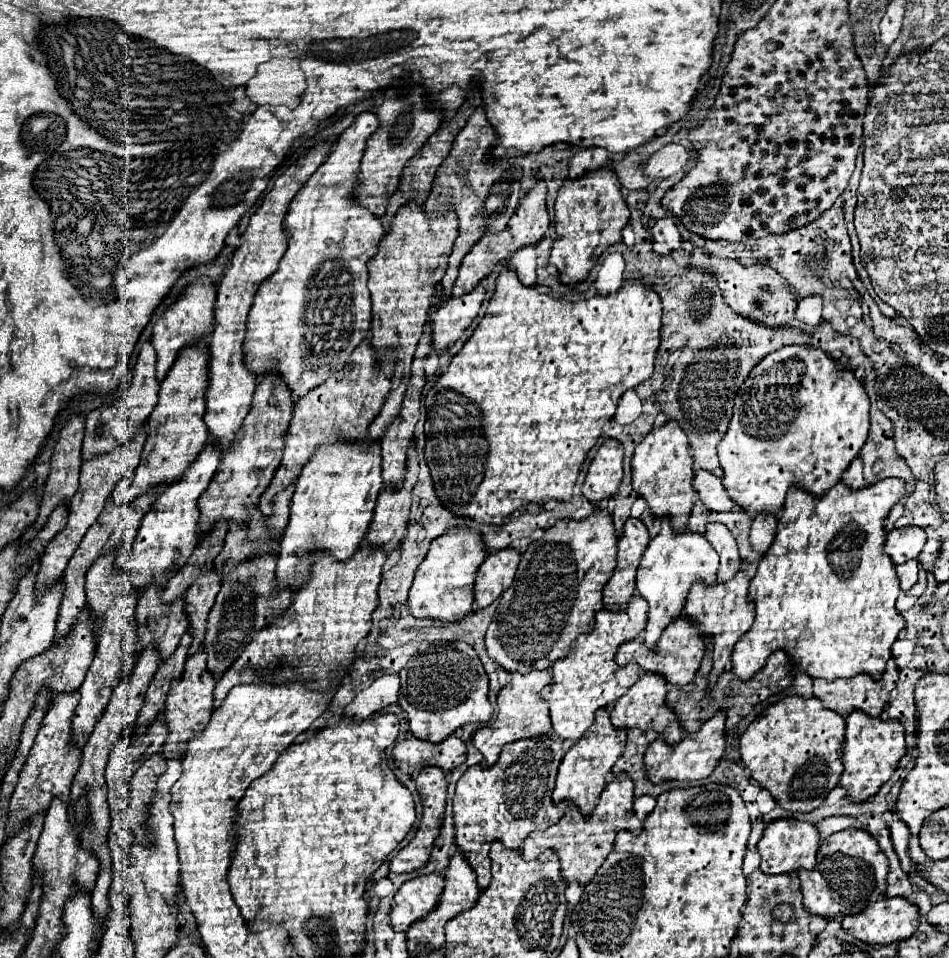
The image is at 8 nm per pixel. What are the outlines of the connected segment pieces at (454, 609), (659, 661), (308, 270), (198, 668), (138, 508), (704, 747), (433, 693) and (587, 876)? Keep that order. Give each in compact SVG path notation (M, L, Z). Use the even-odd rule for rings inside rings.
M450 527L444 535L430 543L430 551L424 563L414 575L410 587L408 607L414 617L430 617L442 621L458 621L472 611L474 603L474 575L486 557L486 545L482 535L470 527Z
M676 617L670 627L666 627L656 643L658 647L650 649L646 647L642 641L632 639L620 645L618 653L616 653L616 663L618 665L626 665L630 661L636 661L644 671L652 671L652 673L660 673L664 675L672 685L682 687L686 683L692 681L696 669L700 667L702 655L704 655L704 635L698 629L698 623L690 617Z
M364 111L354 117L352 125L338 137L328 159L318 167L312 179L298 191L292 199L284 231L288 235L288 249L280 261L276 273L262 281L256 291L254 305L248 315L244 353L248 365L262 375L272 367L284 375L292 399L300 399L310 387L324 383L338 367L346 367L354 347L368 337L370 329L370 291L366 287L366 259L374 255L374 239L382 235L384 225L378 215L370 213L358 203L354 191L360 185L360 161L370 135L378 131L378 115L374 111Z
M200 645L200 649L188 657L180 679L172 679L172 687L166 699L166 715L170 715L170 735L166 739L166 745L186 743L194 735L194 731L198 731L198 727L202 727L202 723L210 719L210 711L214 707L214 687L216 677L208 671L204 645Z
M152 487L148 493L140 495L136 501L132 501L130 505L116 505L112 501L112 497L106 501L104 509L100 511L94 527L90 527L82 539L82 543L78 545L78 549L74 551L66 571L64 571L64 597L62 597L62 605L60 605L60 613L58 613L58 621L56 621L56 635L66 635L66 631L70 631L70 623L74 623L74 619L78 617L78 611L82 611L84 603L86 603L86 591L84 591L84 583L86 583L86 571L90 567L90 563L104 551L112 551L120 541L126 539L134 539L136 531L140 527L142 515L146 515L146 511L150 511L150 503L154 503L158 495L158 487Z
M718 711L696 733L688 733L676 745L668 745L662 735L656 741L652 741L648 745L646 757L644 757L644 763L648 767L648 777L654 783L668 781L668 779L678 779L678 781L698 781L698 779L704 779L718 765L718 761L720 761L720 757L724 753L724 747L726 747L726 713Z
M458 643L454 651L416 653L414 659L400 671L402 685L398 703L406 711L414 737L440 743L458 727L472 721L488 721L492 705L488 701L488 675L468 643Z
M616 773L610 783L606 783L598 805L590 815L582 815L576 805L570 805L568 811L560 817L558 823L546 827L546 829L534 829L522 843L522 855L526 859L536 859L544 849L554 849L560 857L562 877L564 881L578 881L578 883L590 883L596 875L598 867L604 863L606 855L612 851L612 843L616 837L616 831L630 829L638 833L642 829L642 821L632 811L634 801L634 781L628 777L628 773Z

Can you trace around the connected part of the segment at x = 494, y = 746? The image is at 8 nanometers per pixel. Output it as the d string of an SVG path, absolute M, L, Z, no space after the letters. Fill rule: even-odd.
M530 671L530 673L512 673L510 683L506 683L498 693L498 715L488 725L480 727L474 735L474 747L486 757L486 765L498 761L502 745L524 739L524 737L538 737L550 735L552 723L548 717L548 701L542 699L542 689L548 687L552 681L550 671Z

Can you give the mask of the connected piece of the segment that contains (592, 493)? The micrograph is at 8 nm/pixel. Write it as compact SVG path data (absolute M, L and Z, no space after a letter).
M606 439L598 447L582 485L582 493L586 499L598 503L618 491L618 485L622 481L622 455L622 443L616 439Z

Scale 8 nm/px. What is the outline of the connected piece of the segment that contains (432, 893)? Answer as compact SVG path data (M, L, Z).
M440 873L422 875L406 881L392 899L390 925L394 931L408 931L408 925L430 913L444 889L444 877Z

